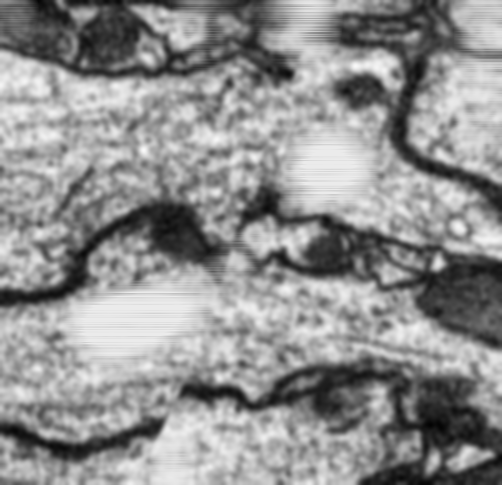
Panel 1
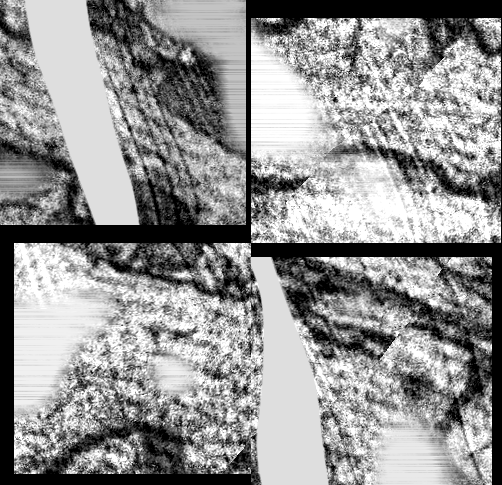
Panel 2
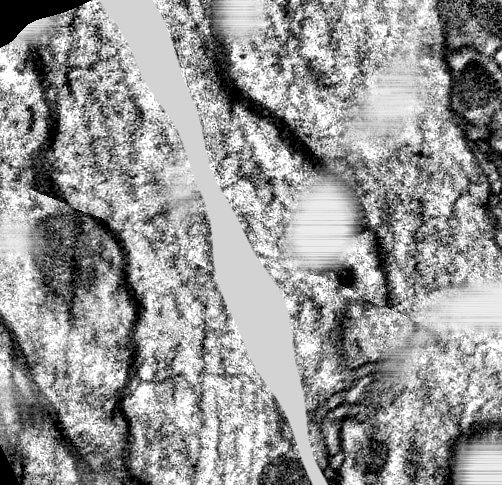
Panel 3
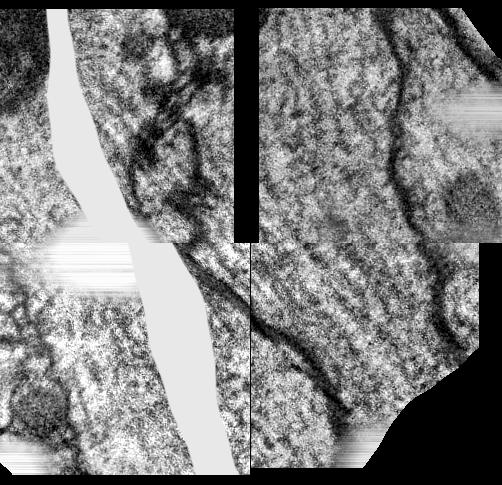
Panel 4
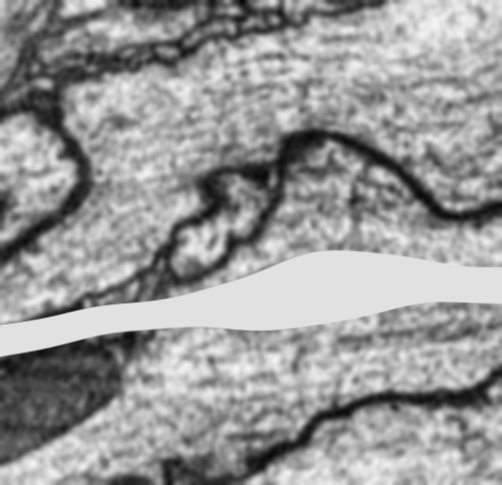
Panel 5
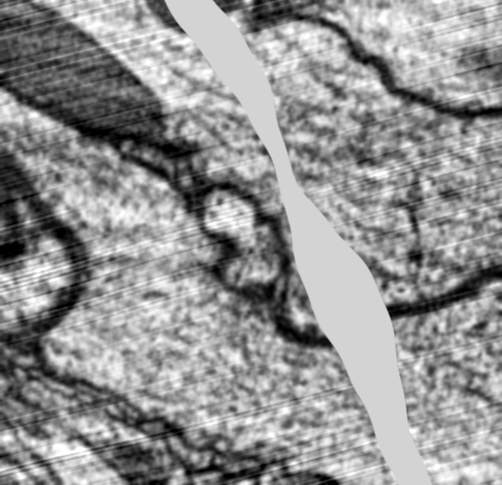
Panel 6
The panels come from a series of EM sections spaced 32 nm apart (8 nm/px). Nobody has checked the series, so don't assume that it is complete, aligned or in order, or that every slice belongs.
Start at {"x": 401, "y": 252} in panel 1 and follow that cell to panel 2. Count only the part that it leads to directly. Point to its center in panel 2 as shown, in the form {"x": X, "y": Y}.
{"x": 166, "y": 48}

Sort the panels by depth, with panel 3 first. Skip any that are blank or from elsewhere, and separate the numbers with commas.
3, 4, 6, 5, 2, 1

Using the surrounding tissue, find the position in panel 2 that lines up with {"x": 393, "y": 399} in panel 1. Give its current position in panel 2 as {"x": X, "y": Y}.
{"x": 73, "y": 187}

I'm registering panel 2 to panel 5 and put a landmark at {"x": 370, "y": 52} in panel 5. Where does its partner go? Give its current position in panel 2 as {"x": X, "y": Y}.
{"x": 121, "y": 320}

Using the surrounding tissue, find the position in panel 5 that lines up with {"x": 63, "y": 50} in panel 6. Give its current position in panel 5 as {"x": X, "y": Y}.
{"x": 16, "y": 427}

